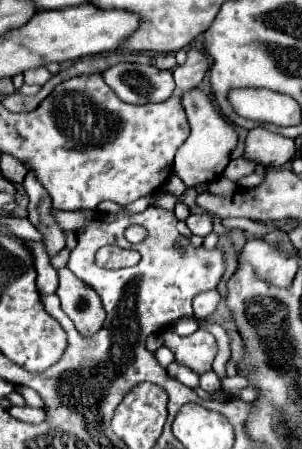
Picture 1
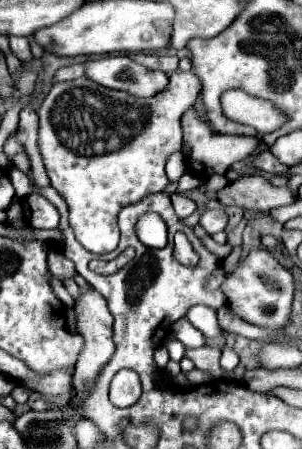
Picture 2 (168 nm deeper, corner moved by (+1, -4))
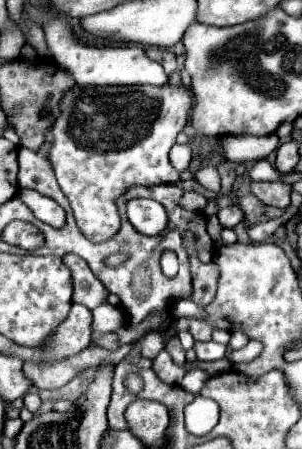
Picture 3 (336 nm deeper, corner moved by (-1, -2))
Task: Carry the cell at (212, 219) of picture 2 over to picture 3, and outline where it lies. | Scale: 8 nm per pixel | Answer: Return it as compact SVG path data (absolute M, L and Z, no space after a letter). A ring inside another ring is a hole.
M229 206L229 208L221 208L219 210L219 222L223 228L235 228L239 222L243 222L245 214L239 206Z

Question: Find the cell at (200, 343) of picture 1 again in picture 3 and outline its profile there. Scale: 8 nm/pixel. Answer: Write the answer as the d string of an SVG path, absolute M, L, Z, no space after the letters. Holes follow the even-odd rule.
M209 340L209 342L195 342L195 352L197 352L199 360L219 360L219 358L225 356L225 350L227 350L227 346L217 344L213 340Z

